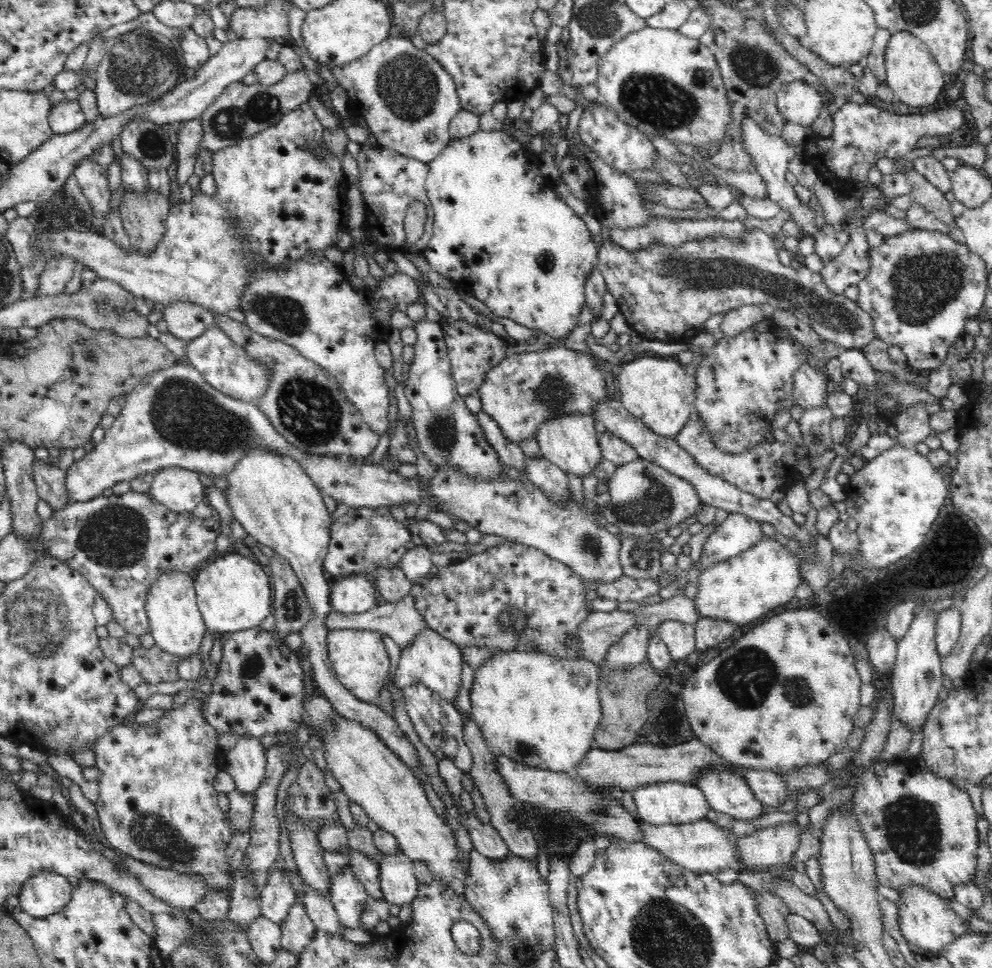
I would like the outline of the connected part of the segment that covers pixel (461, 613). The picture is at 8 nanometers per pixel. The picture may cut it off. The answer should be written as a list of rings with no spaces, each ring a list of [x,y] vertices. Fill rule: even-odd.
[[[507,542],[493,546],[465,560],[452,561],[435,576],[421,582],[422,595],[428,601],[425,614],[430,629],[453,644],[464,646],[496,646],[502,651],[516,650],[514,646],[527,641],[536,641],[540,651],[560,658],[578,659],[573,650],[565,650],[569,635],[592,610],[586,604],[586,591],[582,579],[570,567],[550,558],[539,548],[522,543]]]

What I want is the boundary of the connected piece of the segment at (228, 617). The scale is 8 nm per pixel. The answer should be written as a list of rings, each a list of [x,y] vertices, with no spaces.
[[[234,551],[214,556],[198,570],[195,578],[197,606],[206,627],[222,634],[260,627],[272,614],[270,581],[264,566],[250,557]]]

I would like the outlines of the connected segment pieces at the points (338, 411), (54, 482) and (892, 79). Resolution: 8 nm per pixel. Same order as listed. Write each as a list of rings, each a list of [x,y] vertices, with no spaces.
[[[215,316],[215,324],[228,336],[231,336],[238,344],[243,344],[254,356],[261,356],[265,362],[271,364],[273,381],[264,398],[260,398],[259,406],[272,421],[278,432],[281,432],[292,444],[303,448],[306,452],[319,452],[324,454],[345,454],[346,456],[360,456],[366,459],[374,450],[379,436],[370,429],[363,420],[361,412],[353,402],[350,402],[338,381],[330,376],[321,366],[301,355],[296,348],[286,344],[282,340],[272,340],[254,332],[243,323],[230,319],[228,316]]]
[[[47,461],[36,462],[33,470],[37,493],[42,500],[48,502],[55,515],[74,502],[70,491],[67,489],[67,471],[54,467]]]
[[[894,30],[885,52],[885,82],[892,88],[897,102],[911,106],[936,105],[936,99],[945,89],[947,79],[935,61],[929,46],[917,36]]]

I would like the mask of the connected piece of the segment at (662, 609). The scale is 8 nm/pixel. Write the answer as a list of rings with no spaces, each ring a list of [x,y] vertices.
[[[685,595],[674,596],[670,600],[658,604],[650,604],[644,608],[644,623],[655,631],[657,625],[664,620],[678,620],[685,624],[696,625],[702,620],[702,612],[696,605],[696,600],[690,600]]]

